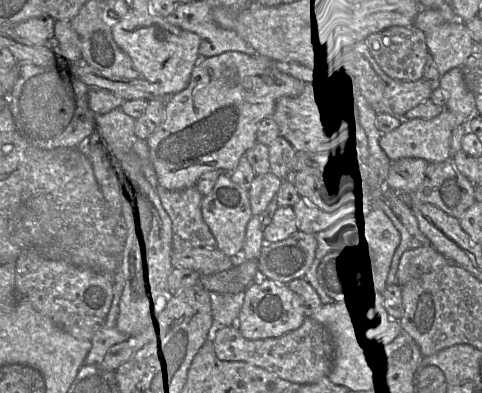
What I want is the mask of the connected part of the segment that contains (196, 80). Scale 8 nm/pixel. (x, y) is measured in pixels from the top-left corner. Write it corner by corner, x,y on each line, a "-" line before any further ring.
228,51
216,56
201,58
193,68
187,88
167,98
164,121
146,141
150,150
150,159
158,176
160,185
169,191
180,191
194,187
198,180
206,173
223,170
230,174
237,168
245,153
257,143
258,126
262,120
273,116
277,101
281,97
297,97
301,95
304,91
305,83
306,82
296,79
289,74
281,72
275,67
270,58
261,56
258,53
255,55
248,55
242,52

